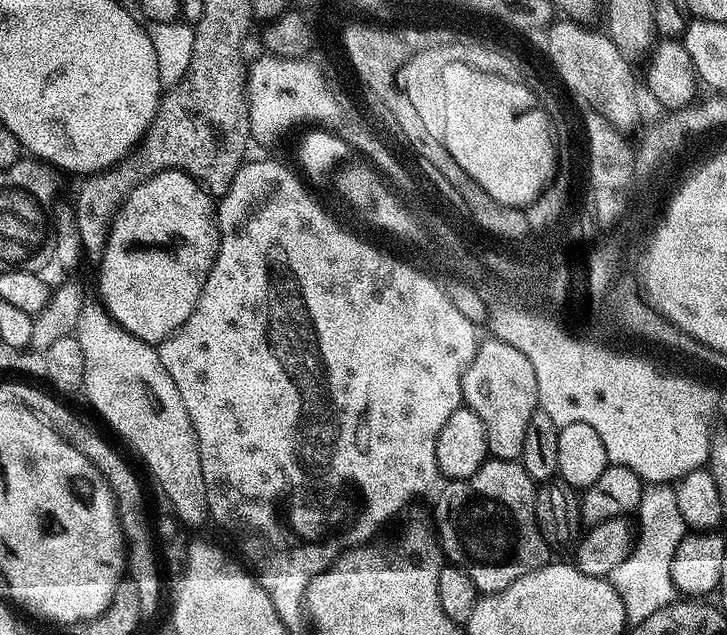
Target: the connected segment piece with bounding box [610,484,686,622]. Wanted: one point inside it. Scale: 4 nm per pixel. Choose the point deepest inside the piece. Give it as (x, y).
(644, 582)

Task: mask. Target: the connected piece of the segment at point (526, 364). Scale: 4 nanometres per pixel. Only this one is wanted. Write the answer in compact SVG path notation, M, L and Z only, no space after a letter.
M503 338L481 339L474 358L462 377L462 394L463 403L474 410L474 414L478 414L478 418L482 418L486 426L489 453L497 460L519 461L522 445L526 443L526 426L530 426L530 418L534 418L540 406L538 378L534 378L534 366L530 366L530 358L526 358L522 350L514 350L514 346L507 344Z

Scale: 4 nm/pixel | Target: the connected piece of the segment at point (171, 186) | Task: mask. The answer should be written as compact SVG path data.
M178 170L154 174L116 213L106 242L104 257L100 259L99 303L130 334L142 338L153 346L168 339L183 328L196 308L202 286L216 261L220 245L220 228L216 224L217 205L198 181Z

